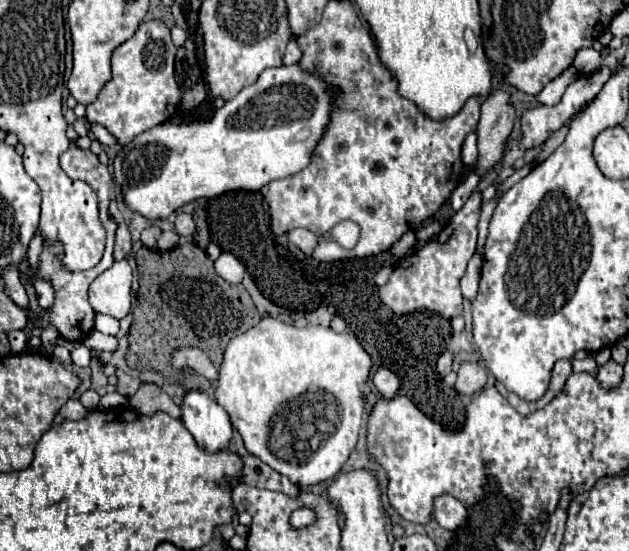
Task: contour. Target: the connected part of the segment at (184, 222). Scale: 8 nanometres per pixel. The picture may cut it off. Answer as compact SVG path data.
M178 213L174 227L176 227L176 233L178 233L178 235L182 235L182 237L194 235L194 231L196 231L194 219L192 219L192 215L188 215L188 213Z

